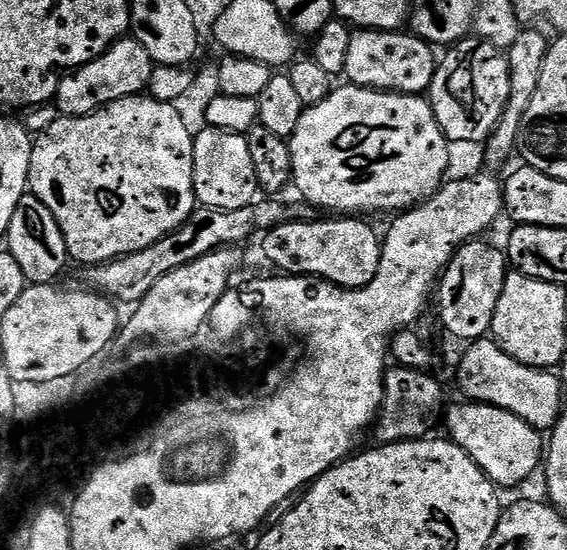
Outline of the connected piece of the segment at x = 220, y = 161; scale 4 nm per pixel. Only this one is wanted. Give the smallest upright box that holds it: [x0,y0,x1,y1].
[194,126,258,209]

